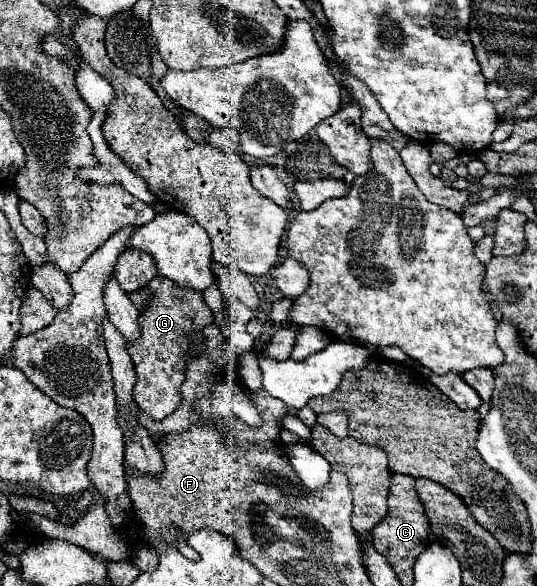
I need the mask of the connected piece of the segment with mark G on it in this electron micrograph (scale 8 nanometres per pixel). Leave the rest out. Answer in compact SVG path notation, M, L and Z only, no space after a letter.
M156 275L148 289L152 289L152 301L146 311L138 317L142 337L128 345L128 353L136 365L138 381L134 385L134 401L148 413L154 421L162 421L180 405L180 385L184 383L184 367L188 361L186 349L190 349L188 333L194 329L204 329L214 321L210 307L196 289L186 289L168 277Z

